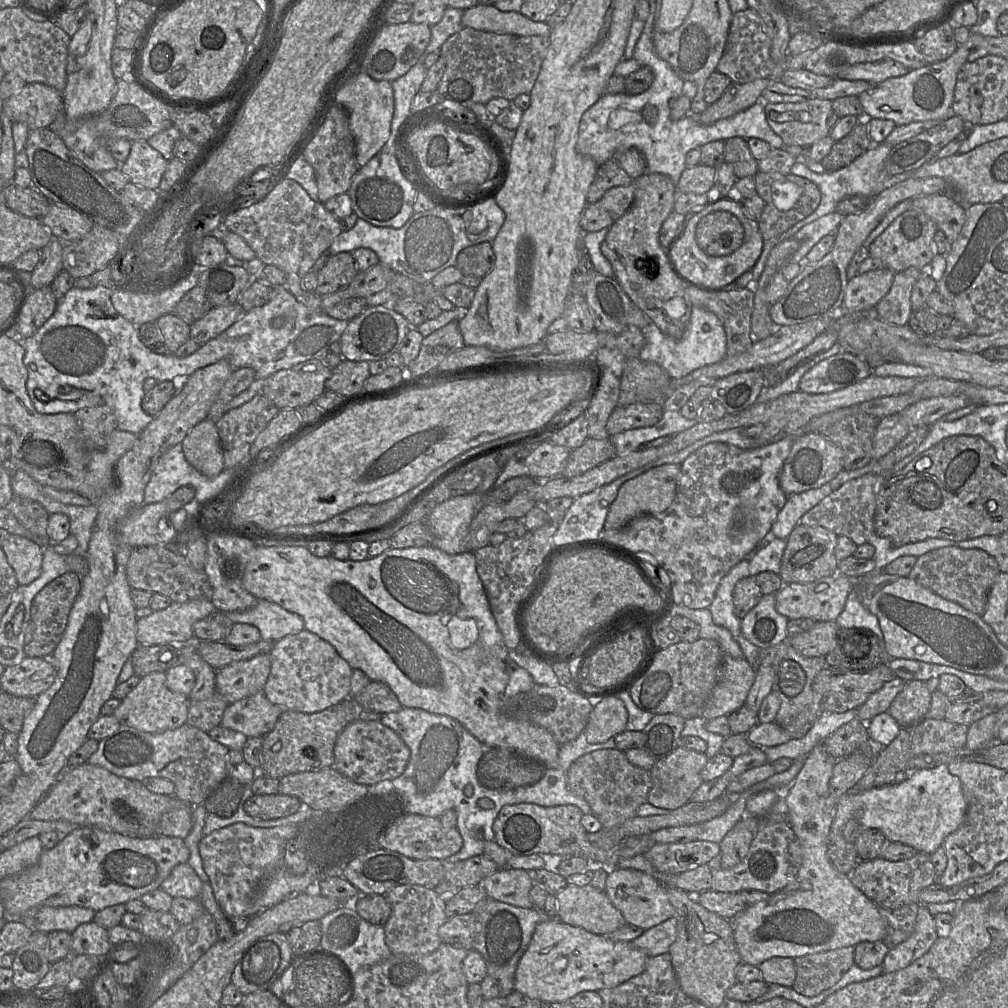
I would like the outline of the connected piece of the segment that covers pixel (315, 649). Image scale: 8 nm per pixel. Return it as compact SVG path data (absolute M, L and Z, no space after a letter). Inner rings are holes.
M303 630L274 643L271 670L263 688L267 699L284 710L316 713L349 697L352 668L328 642Z

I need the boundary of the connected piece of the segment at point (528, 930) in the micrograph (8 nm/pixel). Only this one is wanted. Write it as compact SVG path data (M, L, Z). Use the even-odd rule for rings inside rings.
M486 897L472 913L480 923L480 932L474 940L473 949L484 958L487 975L495 979L500 988L500 997L507 997L515 985L518 962L526 951L537 924L550 918L537 908L522 908Z

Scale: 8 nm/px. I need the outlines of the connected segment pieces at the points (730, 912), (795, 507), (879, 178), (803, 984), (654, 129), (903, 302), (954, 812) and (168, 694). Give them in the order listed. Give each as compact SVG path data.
M710 889L696 894L696 897L705 909L725 919L734 918L748 906L739 892L718 892Z
M829 483L819 488L789 495L786 504L775 519L771 532L776 538L787 541L802 516L832 492Z
M886 143L875 144L862 155L857 157L849 165L836 171L826 171L821 174L815 173L810 170L802 160L797 160L797 162L793 165L791 169L791 173L796 176L806 178L818 186L821 192L820 204L811 215L795 224L790 230L788 230L777 239L764 241L762 253L752 269L753 284L760 279L771 250L780 242L784 241L785 239L793 238L794 235L805 225L819 219L822 216L836 212L837 204L842 199L855 195L864 196L872 199L876 195L881 193L889 185L896 182L897 177L889 176L884 167L884 161L888 156L891 147L891 145L888 145Z
M846 946L834 950L807 954L794 958L796 977L792 989L813 997L835 985L854 964L854 946Z
M649 7L645 21L632 21L623 59L634 58L641 66L649 66L654 72L654 80L649 89L638 95L627 93L604 93L588 108L581 117L576 150L594 159L598 166L613 159L617 152L630 148L638 149L646 160L646 172L659 173L670 177L676 185L686 169L686 155L692 149L713 141L726 141L733 137L757 138L766 141L772 149L783 149L784 142L769 126L766 120L765 103L759 101L736 115L718 120L711 125L703 125L692 115L679 120L670 117L669 100L683 94L684 80L672 69L670 64L655 52L653 44L654 13Z
M915 267L895 273L890 290L875 307L876 317L891 325L906 326L913 312L912 289L921 274Z
M946 764L933 768L910 771L910 776L899 782L882 785L864 791L849 791L837 801L831 831L842 830L852 818L856 818L862 828L879 829L888 841L901 842L926 854L939 848L945 838L963 823L967 811L967 801L960 779L951 774Z
M153 672L140 679L137 686L121 700L113 715L121 725L149 733L162 733L185 724L188 710L189 698L167 688L166 673Z

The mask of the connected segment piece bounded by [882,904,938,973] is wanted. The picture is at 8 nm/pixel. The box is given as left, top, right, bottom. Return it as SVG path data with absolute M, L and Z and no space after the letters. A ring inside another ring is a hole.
M919 904L914 932L907 940L889 948L882 962L883 973L907 967L923 956L937 937L934 918L929 912L927 904Z

